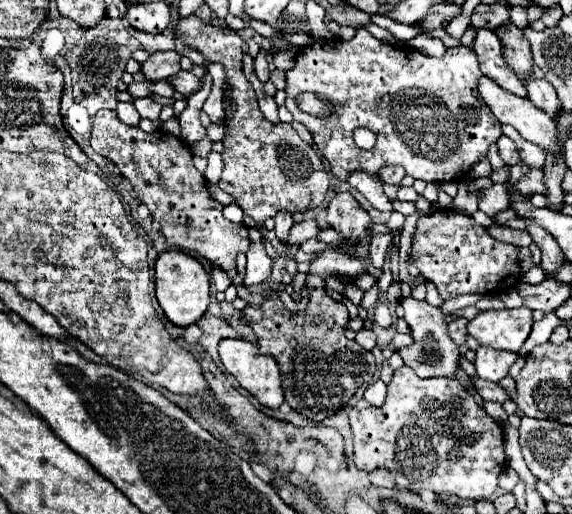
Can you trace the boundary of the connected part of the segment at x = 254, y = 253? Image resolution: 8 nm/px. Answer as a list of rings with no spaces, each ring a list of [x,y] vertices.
[[[252,243],[248,247],[248,263],[246,263],[246,271],[244,271],[244,285],[258,285],[264,283],[270,277],[272,271],[272,259],[268,257],[264,243]]]

